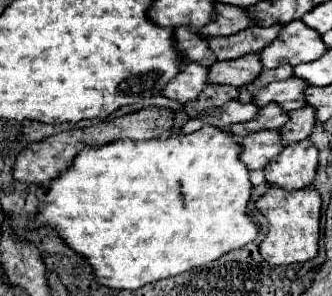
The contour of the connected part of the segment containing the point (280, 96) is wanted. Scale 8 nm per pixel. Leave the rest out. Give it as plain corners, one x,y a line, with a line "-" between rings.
292,76
288,80
268,84
266,88
262,88
254,96
252,102
258,108
262,108
262,106
266,106
270,102
276,102
284,112
298,110
298,108
304,108
306,106
306,102
304,102
304,88
306,88
306,82

